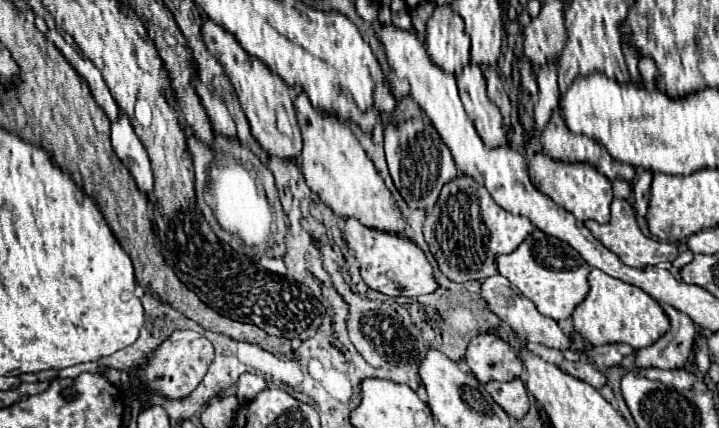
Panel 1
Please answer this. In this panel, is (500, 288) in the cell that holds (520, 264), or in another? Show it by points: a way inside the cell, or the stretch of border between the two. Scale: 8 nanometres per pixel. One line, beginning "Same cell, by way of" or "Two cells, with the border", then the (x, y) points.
Two cells, with the border (497, 272), (507, 278), (520, 293), (529, 298), (543, 316), (553, 318), (558, 323)

